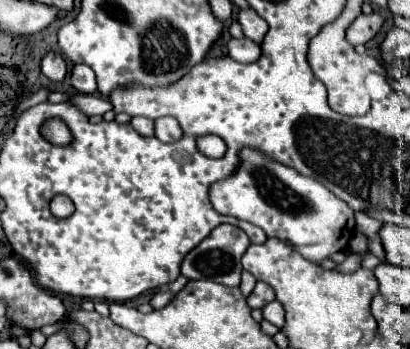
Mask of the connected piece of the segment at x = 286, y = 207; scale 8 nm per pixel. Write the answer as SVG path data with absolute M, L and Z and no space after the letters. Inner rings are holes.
M243 147L239 151L239 165L235 173L213 183L209 195L217 213L261 227L267 237L281 239L313 263L343 251L355 229L353 211L345 201L335 197L319 181L305 177L293 167L277 163L251 147Z

